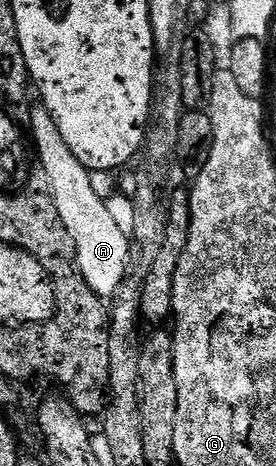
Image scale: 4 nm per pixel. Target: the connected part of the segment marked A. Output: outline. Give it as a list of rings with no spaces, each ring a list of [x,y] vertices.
[[[41,105],[35,107],[35,111],[30,115],[28,135],[32,143],[34,138],[34,143],[38,146],[37,162],[50,178],[50,196],[56,201],[56,209],[60,213],[60,221],[64,221],[64,229],[68,229],[68,234],[76,245],[78,268],[84,281],[88,281],[88,289],[92,289],[92,293],[99,295],[102,300],[109,300],[118,294],[122,282],[128,277],[126,266],[130,263],[130,239],[126,236],[125,229],[118,224],[117,217],[109,211],[107,201],[101,200],[92,189],[91,172],[87,171],[84,165],[80,165],[80,161],[76,161],[76,153],[72,153],[72,149],[64,145],[64,137],[60,137],[60,129],[56,129],[56,121],[52,121],[48,109]]]

